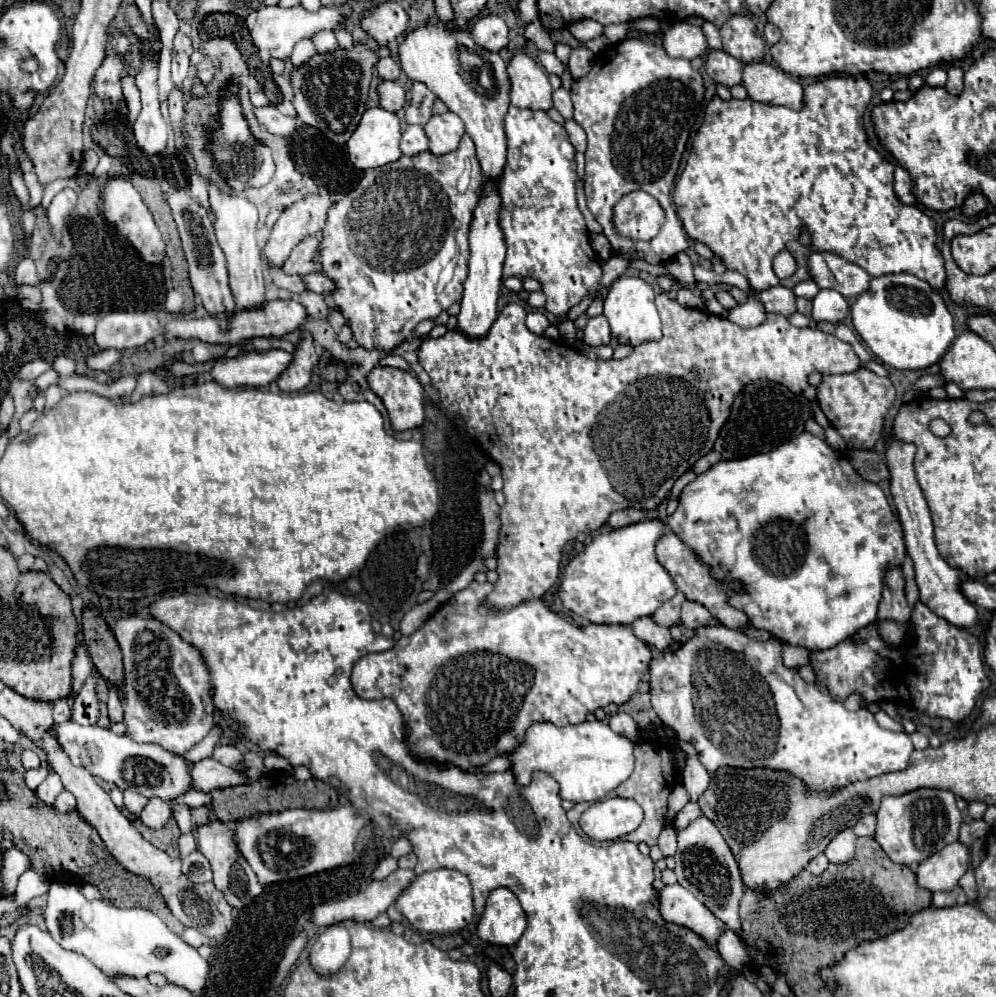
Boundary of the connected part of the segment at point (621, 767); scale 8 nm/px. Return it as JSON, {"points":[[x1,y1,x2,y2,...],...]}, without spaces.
{"points":[[585,720,571,726,555,726,551,722,533,722,525,734,523,744,511,752,513,774,519,784,529,784,531,774,541,770,551,774,561,786,561,798,573,802,593,802,605,798,621,782,631,776,635,768,635,742,615,734,609,724,601,720]]}

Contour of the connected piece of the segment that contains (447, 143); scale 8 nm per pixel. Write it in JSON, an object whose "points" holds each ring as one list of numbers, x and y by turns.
{"points":[[453,112,433,114,431,120,425,124,429,136,429,152,433,154,447,154,459,146,461,136,465,134,465,126,459,116]]}

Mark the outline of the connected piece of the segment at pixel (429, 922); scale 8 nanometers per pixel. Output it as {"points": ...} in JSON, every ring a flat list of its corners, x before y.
{"points":[[431,870,415,878,395,900,395,908,419,930,435,934,453,934,473,922,473,896,469,878,457,870]]}

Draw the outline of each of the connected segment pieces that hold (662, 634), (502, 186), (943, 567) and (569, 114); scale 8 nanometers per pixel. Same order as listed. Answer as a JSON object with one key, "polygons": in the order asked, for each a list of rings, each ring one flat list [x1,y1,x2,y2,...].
{"polygons":[[[649,616,635,620,631,628,633,628,633,632,635,632,637,638,641,638,643,642,647,642,647,646,651,646,651,648,655,648,659,652,667,650,673,644,669,628,655,624]],[[509,106,509,112,505,116,505,132,509,140,509,162,499,178,499,225,507,240,507,260,503,268,503,278,535,278,537,282,541,282,541,289,545,292,547,312,551,312,557,318,563,318,567,310,579,304,585,296,599,296,599,292,603,290,603,264,597,260,591,248,585,218,577,208,575,198,575,148,569,142,565,128,553,122,547,116,547,112,521,110,517,106]],[[889,438,887,444,887,466,891,474,891,494,895,500,895,506,899,510,899,520,905,532,905,546,907,554,911,556,915,564,915,578,917,586,921,592,921,602,927,604,937,616,945,618,947,622,961,626,961,628,971,628,979,622,979,612,977,608,963,596,961,592,961,574,957,568,949,566,933,540,933,524,931,524,931,514,925,502,925,496,917,484,915,472,913,472,913,456,915,456,915,446,913,444,903,444,895,438]],[[559,88,553,92,553,104,555,108,561,112,561,116,565,120,573,118,573,102,571,102,571,96,569,96,569,90,565,88]]]}

